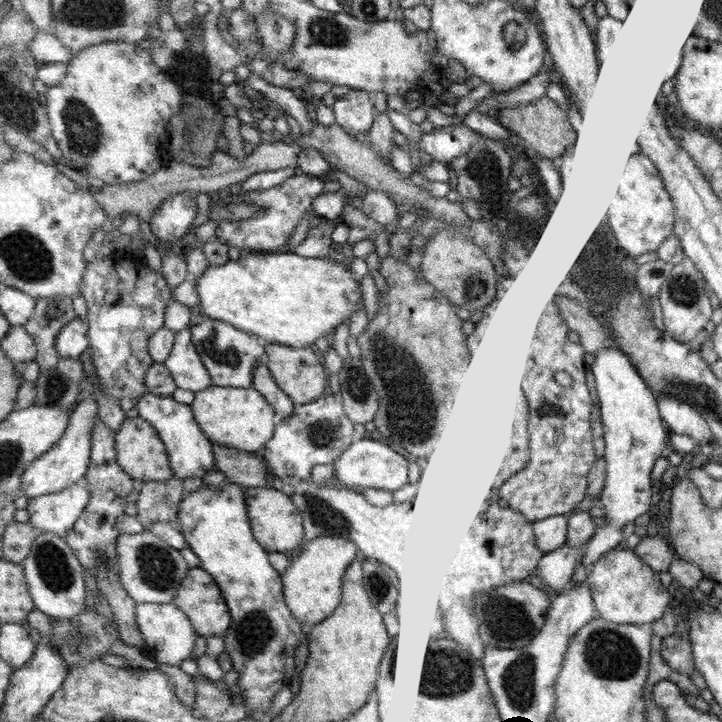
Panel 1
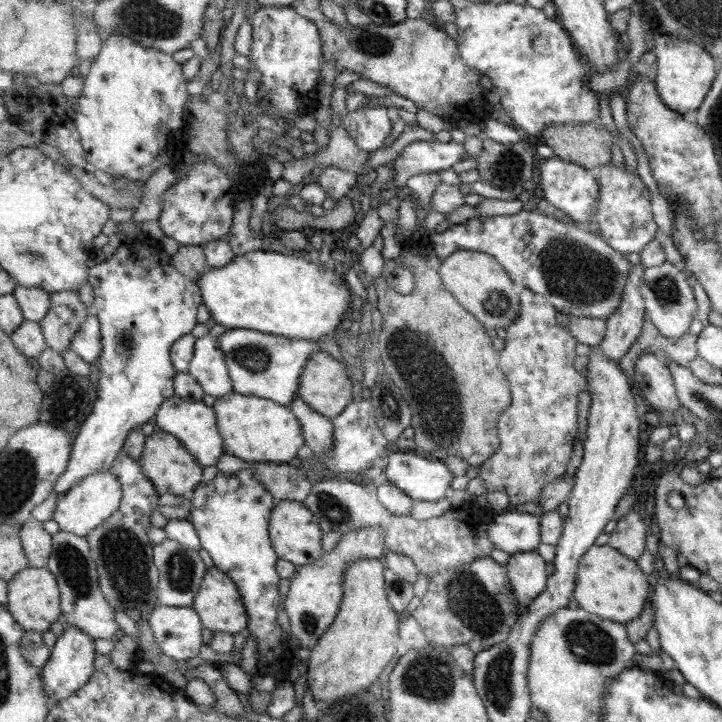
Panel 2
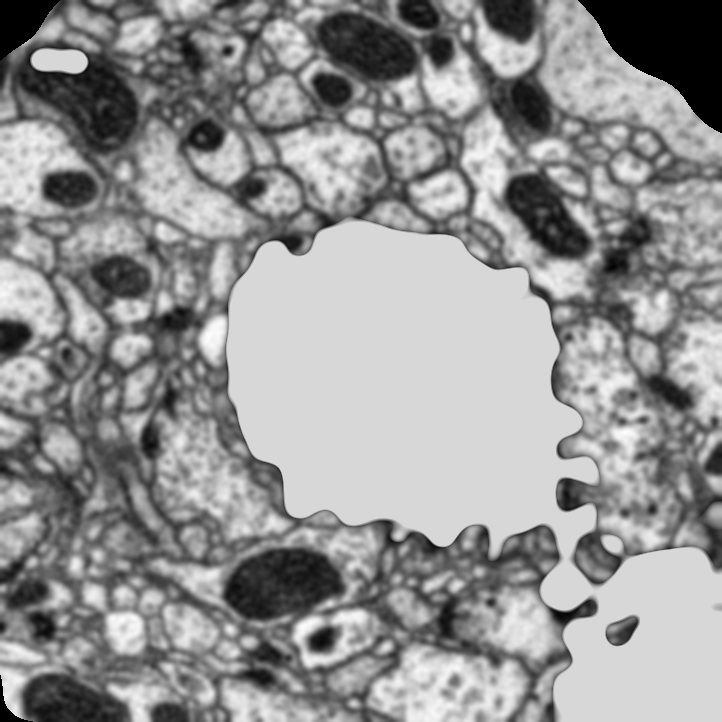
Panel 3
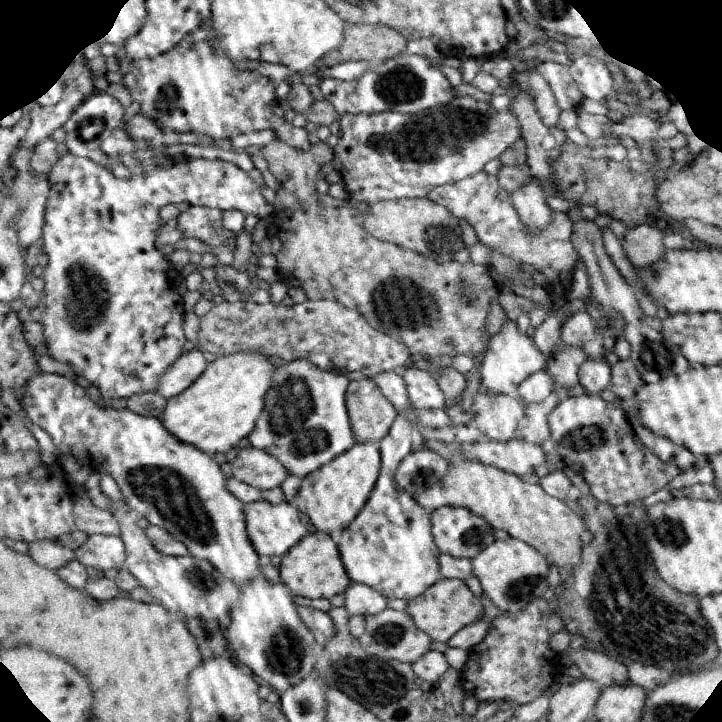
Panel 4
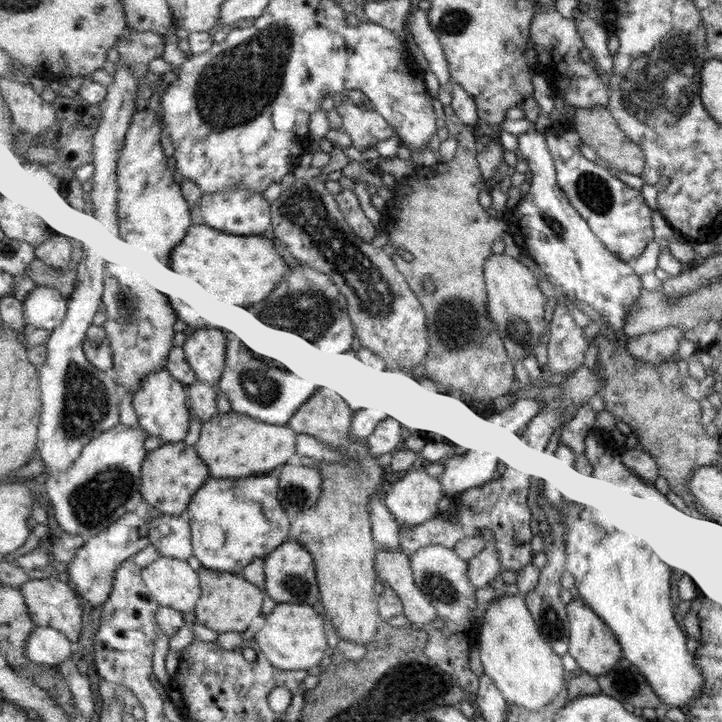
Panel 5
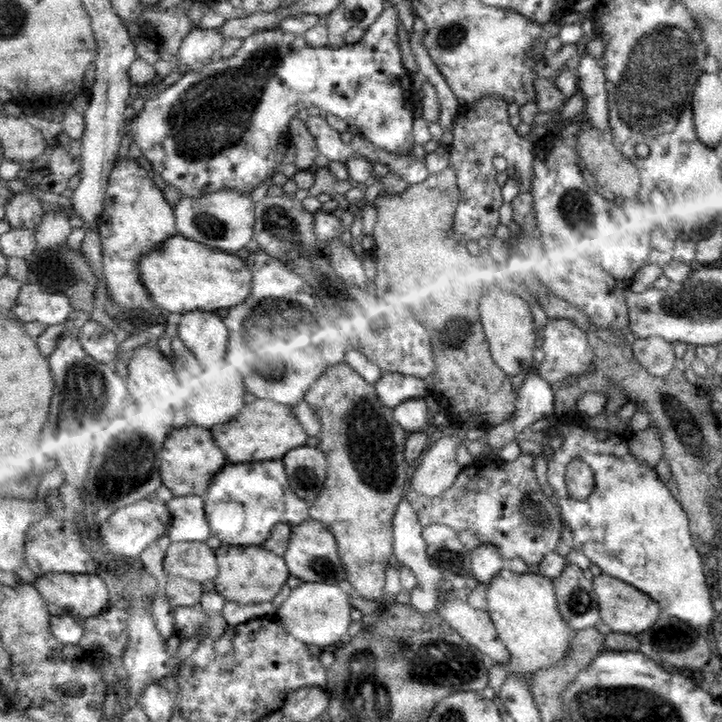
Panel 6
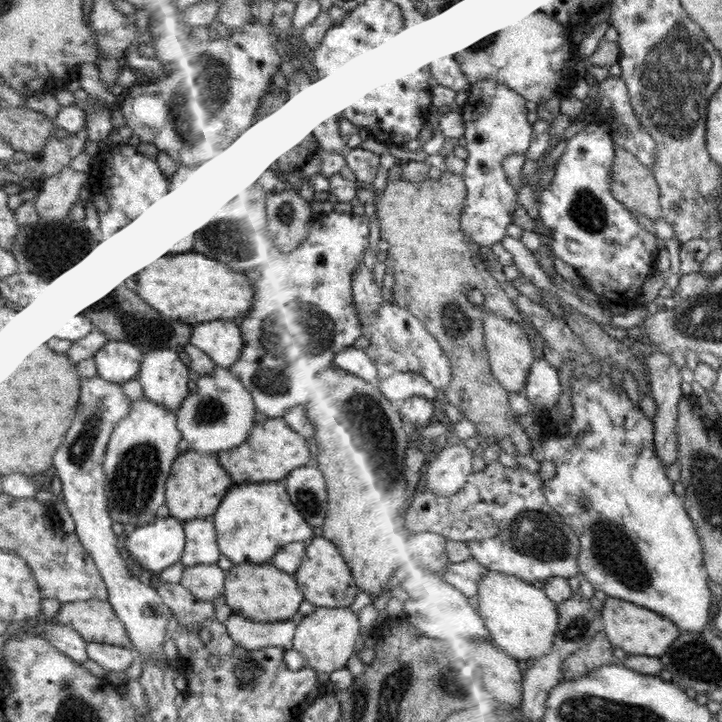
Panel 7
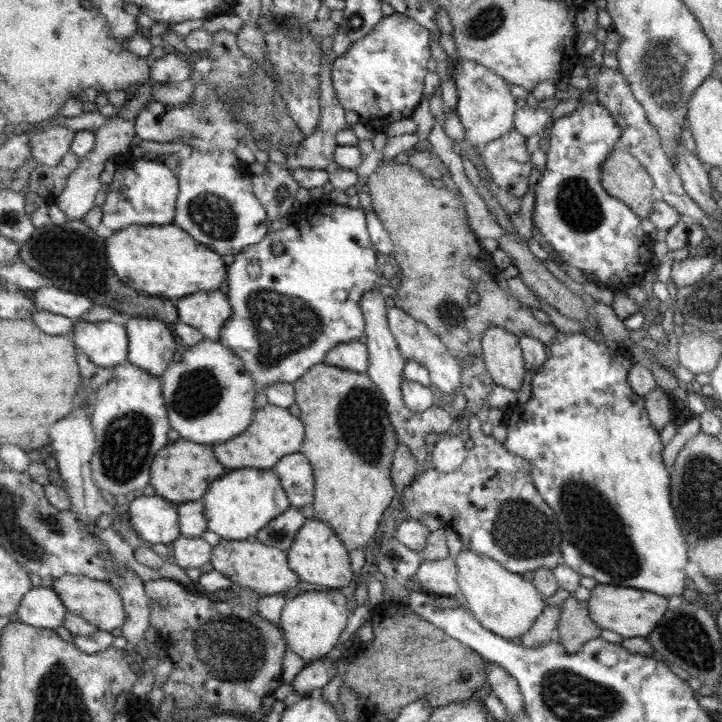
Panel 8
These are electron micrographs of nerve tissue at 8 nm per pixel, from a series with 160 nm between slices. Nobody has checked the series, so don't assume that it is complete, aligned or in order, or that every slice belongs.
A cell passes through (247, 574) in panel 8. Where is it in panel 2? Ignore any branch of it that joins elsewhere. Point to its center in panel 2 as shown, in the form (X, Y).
(221, 606)

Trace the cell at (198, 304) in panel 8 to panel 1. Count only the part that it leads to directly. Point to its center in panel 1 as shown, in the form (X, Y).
(191, 374)

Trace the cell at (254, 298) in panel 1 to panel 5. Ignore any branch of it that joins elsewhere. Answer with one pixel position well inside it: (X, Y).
(218, 273)

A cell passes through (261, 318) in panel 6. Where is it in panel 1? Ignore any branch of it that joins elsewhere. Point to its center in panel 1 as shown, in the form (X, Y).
(231, 355)

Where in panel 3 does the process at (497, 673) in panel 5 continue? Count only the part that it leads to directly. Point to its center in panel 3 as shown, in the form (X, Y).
(15, 310)

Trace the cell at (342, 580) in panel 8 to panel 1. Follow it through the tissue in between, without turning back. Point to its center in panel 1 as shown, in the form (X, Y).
(279, 524)

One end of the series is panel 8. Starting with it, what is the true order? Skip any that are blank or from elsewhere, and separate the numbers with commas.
8, 7, 6, 5, 4, 3, 2, 1

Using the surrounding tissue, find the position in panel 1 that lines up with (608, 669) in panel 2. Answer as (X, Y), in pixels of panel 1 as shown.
(629, 677)

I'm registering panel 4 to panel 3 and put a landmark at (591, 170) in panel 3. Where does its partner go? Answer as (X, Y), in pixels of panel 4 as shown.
(135, 556)

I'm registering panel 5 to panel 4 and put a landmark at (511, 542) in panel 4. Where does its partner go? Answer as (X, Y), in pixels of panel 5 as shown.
(314, 615)

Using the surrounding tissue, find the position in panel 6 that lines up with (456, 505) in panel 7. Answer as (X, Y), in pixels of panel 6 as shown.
(454, 493)

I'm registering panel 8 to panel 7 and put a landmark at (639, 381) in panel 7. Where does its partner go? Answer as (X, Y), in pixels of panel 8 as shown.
(627, 367)

